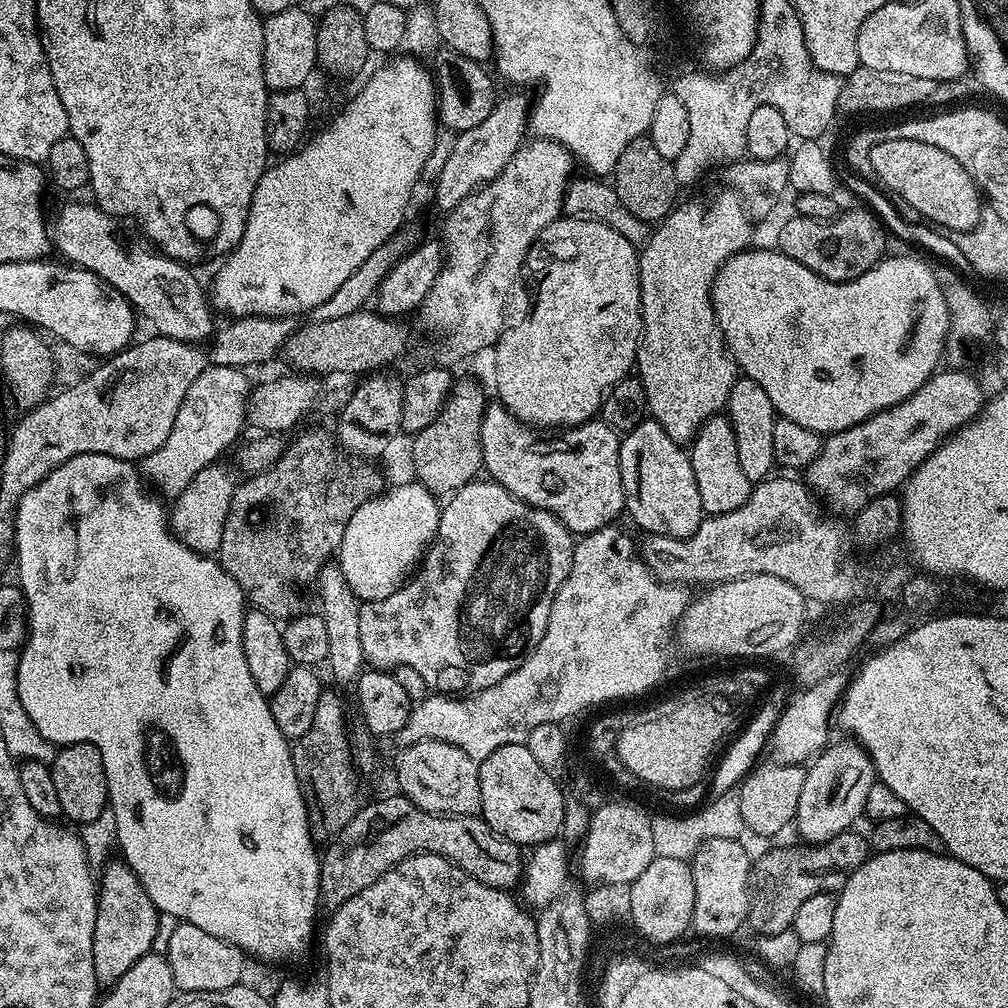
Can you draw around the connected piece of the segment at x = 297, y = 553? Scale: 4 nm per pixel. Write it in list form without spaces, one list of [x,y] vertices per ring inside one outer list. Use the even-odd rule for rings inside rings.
[[[312,428],[309,432],[304,432],[292,445],[285,447],[281,451],[280,456],[270,465],[264,472],[257,472],[247,477],[248,481],[237,483],[236,492],[232,496],[230,502],[230,514],[226,518],[226,530],[222,530],[222,542],[220,543],[220,550],[218,559],[220,565],[226,570],[226,574],[230,574],[230,578],[234,578],[234,582],[238,582],[238,586],[244,591],[247,603],[252,608],[260,608],[266,614],[270,614],[277,622],[287,622],[294,616],[301,615],[302,608],[300,608],[300,600],[296,597],[296,587],[299,584],[308,584],[319,577],[320,572],[323,571],[326,564],[329,563],[337,555],[338,549],[333,544],[326,544],[326,532],[318,526],[318,522],[314,520],[314,480],[320,474],[320,464],[324,466],[326,462],[326,452],[332,450],[334,445],[338,443],[335,435],[331,431],[328,432],[324,428]]]

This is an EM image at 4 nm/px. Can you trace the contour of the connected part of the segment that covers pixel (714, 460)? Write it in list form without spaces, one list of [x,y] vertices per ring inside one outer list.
[[[717,414],[704,421],[696,439],[690,445],[694,466],[694,482],[698,482],[698,494],[702,498],[705,513],[717,516],[730,510],[738,510],[750,498],[753,481],[746,478],[738,463],[738,442],[734,442],[734,426],[727,415]]]

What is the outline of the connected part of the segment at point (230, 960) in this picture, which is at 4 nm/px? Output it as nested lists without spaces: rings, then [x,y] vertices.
[[[183,922],[178,924],[174,934],[171,935],[166,955],[170,962],[170,974],[174,974],[174,982],[180,992],[226,990],[245,979],[245,953],[228,940],[214,938],[214,934],[206,934],[206,930],[193,924]]]

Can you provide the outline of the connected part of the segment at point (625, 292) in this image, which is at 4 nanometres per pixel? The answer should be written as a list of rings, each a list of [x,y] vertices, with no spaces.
[[[561,218],[546,226],[543,236],[528,251],[526,272],[536,279],[536,301],[528,312],[528,317],[521,324],[505,327],[500,339],[494,345],[496,352],[496,392],[499,403],[509,408],[517,420],[524,424],[541,426],[540,424],[564,424],[575,426],[585,424],[599,413],[608,391],[618,381],[633,371],[636,362],[636,349],[640,346],[640,333],[644,331],[644,319],[640,313],[640,258],[637,245],[626,242],[618,230],[610,230],[610,226],[599,224],[597,220],[573,220]]]

